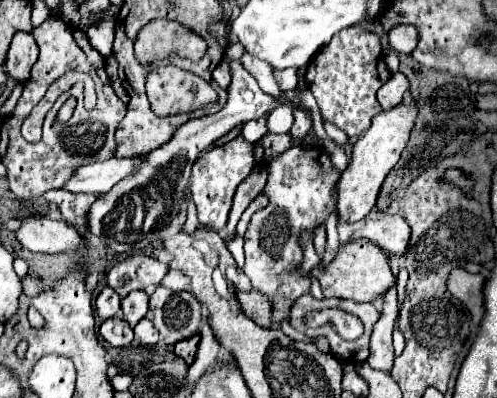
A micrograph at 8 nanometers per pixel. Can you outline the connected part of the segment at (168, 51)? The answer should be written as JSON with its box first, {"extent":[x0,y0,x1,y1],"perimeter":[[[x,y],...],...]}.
{"extent":[135,19,207,65],"perimeter":[[[163,19],[149,23],[149,27],[145,27],[139,33],[139,39],[135,43],[135,55],[139,55],[139,61],[147,65],[165,59],[169,55],[199,61],[205,55],[205,49],[207,45],[199,35],[187,31],[183,25],[175,21],[163,21]]]}

